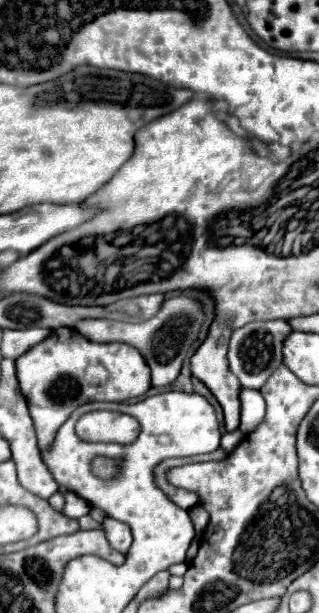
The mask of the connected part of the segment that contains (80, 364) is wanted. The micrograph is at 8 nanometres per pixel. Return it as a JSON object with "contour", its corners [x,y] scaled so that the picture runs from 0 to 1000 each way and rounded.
{"contour":[[[176,537],[50,586],[69,644],[94,661],[119,729],[144,732],[213,677],[276,654],[395,654],[470,635],[470,599],[401,560],[295,560],[226,537]]]}

